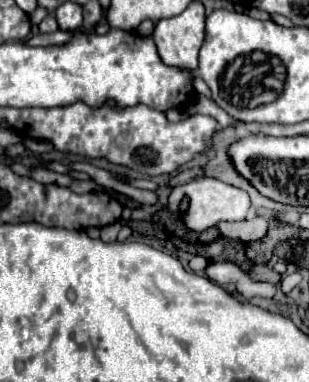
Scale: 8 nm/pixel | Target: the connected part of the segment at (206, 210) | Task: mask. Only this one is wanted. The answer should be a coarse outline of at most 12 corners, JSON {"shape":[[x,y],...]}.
{"shape":[[213,177],[173,187],[169,209],[189,197],[185,225],[197,233],[243,221],[249,195]]}

